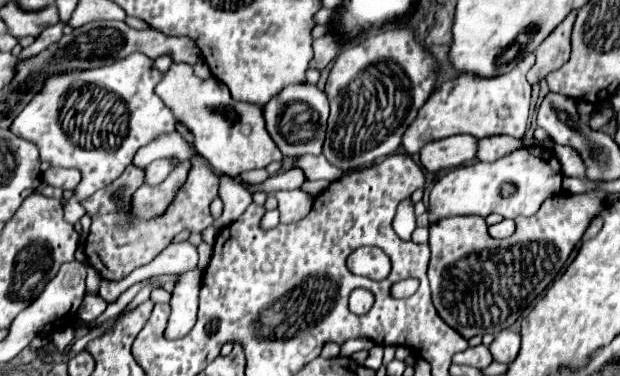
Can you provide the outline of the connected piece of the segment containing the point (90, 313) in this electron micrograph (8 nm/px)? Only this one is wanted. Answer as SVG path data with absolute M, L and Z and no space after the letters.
M86 293L86 297L83 298L82 305L80 305L80 313L78 317L86 323L94 321L96 317L100 317L106 309L106 301L98 295L98 293Z

